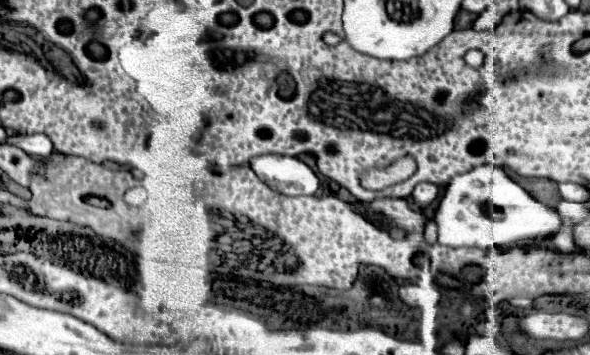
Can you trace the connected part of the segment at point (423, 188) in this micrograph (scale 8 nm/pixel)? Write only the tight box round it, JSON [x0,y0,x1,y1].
[411,183,439,209]

